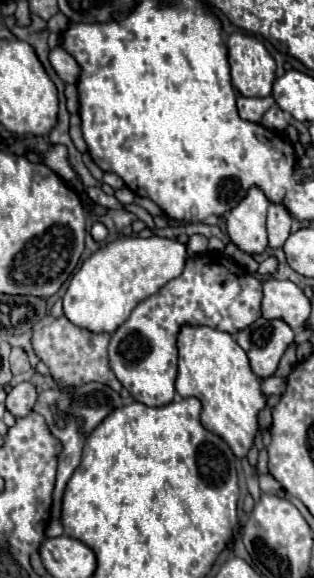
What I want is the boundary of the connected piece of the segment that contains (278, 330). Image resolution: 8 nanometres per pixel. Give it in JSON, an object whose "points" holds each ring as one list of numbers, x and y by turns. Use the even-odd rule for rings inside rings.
{"points":[[256,320,250,328,238,332,236,342,250,358,252,372,258,378,274,376,278,362,294,340,294,332,282,320]]}

